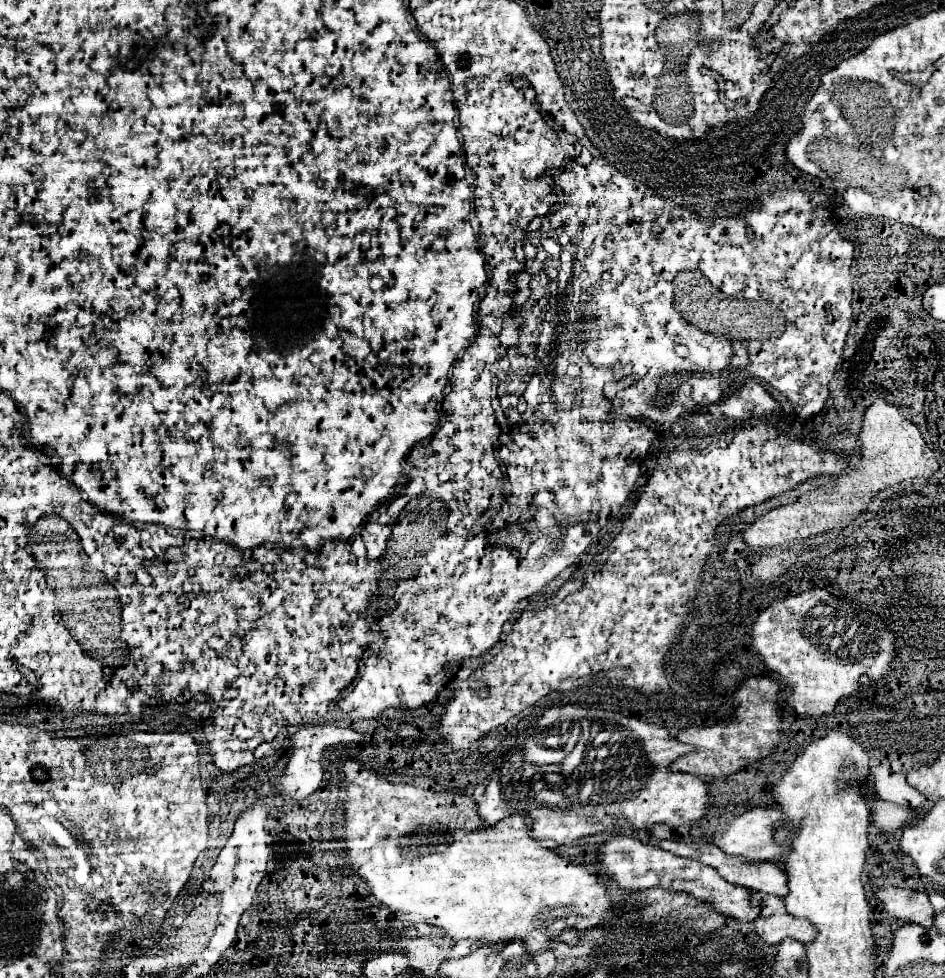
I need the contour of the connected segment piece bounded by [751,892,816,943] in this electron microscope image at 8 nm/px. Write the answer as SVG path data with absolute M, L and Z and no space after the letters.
M755 892L751 895L751 902L759 907L768 904L768 907L762 907L760 919L752 921L754 931L766 943L780 943L788 937L802 943L816 939L816 927L804 919L792 919L792 915L785 910L782 898Z

